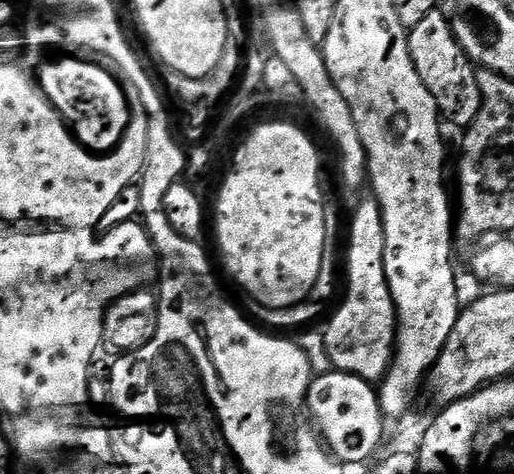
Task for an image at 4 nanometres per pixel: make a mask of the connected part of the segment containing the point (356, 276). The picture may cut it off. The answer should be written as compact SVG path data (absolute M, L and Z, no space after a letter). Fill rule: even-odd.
M373 197L366 199L354 210L354 223L350 226L350 255L345 255L344 266L350 269L350 287L342 307L324 326L326 347L333 369L343 374L355 374L371 384L381 383L386 369L394 359L398 317L384 272L384 228L382 209Z

